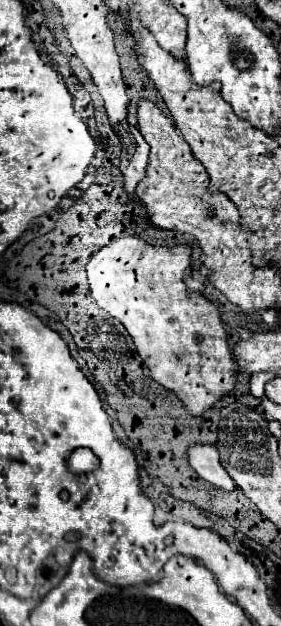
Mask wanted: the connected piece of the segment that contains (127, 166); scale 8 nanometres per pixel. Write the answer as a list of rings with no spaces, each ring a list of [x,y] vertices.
[[[128,125],[132,139],[136,141],[136,151],[132,155],[132,159],[122,157],[122,165],[120,171],[124,175],[124,191],[128,193],[128,197],[136,203],[140,203],[138,195],[136,195],[136,187],[138,187],[138,179],[144,177],[146,173],[146,165],[148,165],[148,143],[144,141],[144,137],[140,135],[140,131],[134,125]]]

